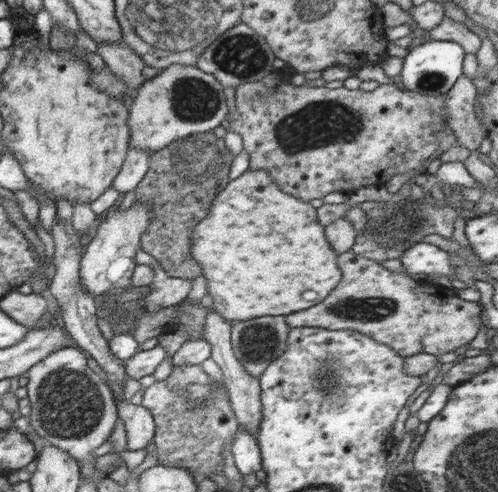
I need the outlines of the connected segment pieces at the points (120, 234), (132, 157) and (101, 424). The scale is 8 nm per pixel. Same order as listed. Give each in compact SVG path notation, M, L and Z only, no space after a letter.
M133 206L124 212L114 212L109 218L100 221L91 234L91 240L80 261L80 284L92 295L104 294L114 288L126 289L133 279L136 252L141 248L142 233L146 231L151 219L151 211L146 206Z
M130 147L120 172L114 177L111 186L120 194L134 190L148 172L149 156L148 151L138 151Z
M75 347L50 354L30 367L26 376L27 397L32 407L27 418L31 426L46 444L72 455L79 461L84 474L89 473L91 467L86 460L110 438L119 418L112 389L88 366L87 354Z

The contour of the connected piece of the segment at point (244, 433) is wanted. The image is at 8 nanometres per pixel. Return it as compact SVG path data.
M239 427L232 440L231 452L236 468L244 474L252 474L262 469L262 456L257 435L252 435L246 427Z

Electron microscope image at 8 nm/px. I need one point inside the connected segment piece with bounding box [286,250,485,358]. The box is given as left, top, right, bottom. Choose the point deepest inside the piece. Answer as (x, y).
(412, 317)

